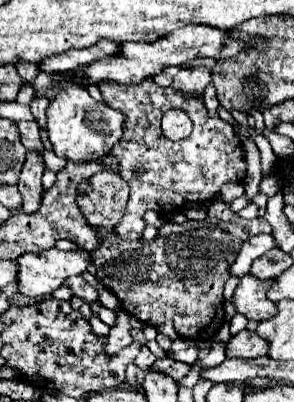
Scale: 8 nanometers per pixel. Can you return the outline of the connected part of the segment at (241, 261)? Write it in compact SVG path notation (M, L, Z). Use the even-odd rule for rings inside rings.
M261 233L261 235L255 235L255 237L247 239L241 245L241 251L237 253L235 263L231 265L231 275L233 277L247 275L249 267L251 267L251 261L255 261L257 257L261 257L263 253L267 253L273 247L275 247L275 243L273 243L273 237L269 233Z

